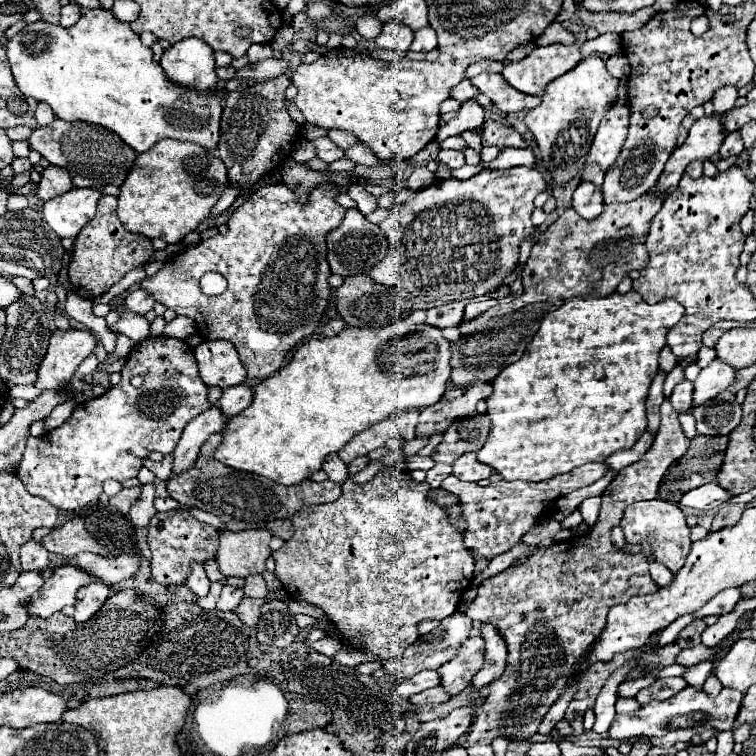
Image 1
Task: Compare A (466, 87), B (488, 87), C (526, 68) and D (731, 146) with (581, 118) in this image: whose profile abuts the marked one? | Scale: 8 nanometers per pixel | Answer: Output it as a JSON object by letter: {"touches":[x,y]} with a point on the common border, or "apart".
{"A":"apart","B":{"touches":[537,104]},"C":{"touches":[558,76]},"D":"apart"}

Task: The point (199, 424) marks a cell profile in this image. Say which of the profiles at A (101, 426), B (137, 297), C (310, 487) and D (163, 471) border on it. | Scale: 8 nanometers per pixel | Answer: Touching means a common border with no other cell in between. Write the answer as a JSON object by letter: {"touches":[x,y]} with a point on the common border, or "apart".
{"A":{"touches":[187,424]},"B":"apart","C":{"touches":[198,455]},"D":{"touches":[172,464]}}

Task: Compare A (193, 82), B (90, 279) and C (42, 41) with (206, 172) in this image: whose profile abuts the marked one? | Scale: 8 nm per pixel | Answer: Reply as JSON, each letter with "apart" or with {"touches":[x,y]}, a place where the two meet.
{"A":"apart","B":{"touches":[124,227]},"C":{"touches":[178,140]}}

